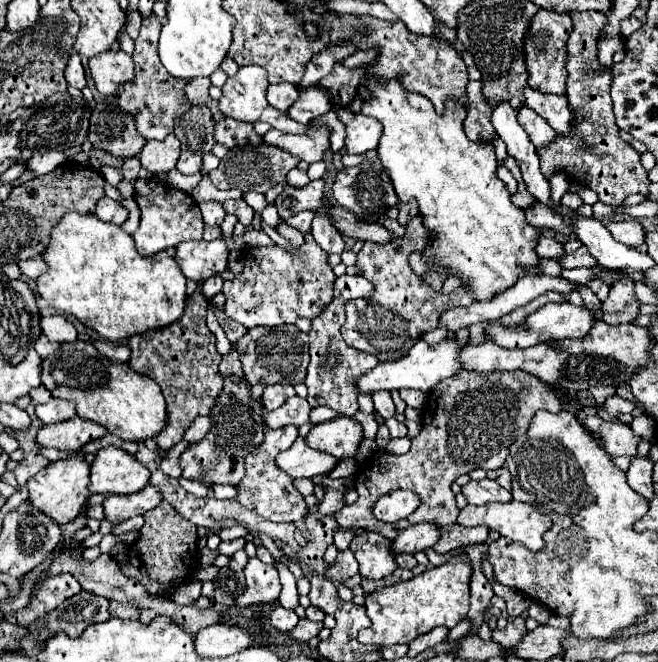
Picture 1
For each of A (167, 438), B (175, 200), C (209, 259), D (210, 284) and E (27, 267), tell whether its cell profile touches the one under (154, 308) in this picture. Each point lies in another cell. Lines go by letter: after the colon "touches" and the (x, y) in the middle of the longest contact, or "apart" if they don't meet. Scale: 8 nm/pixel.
A: touches (164, 326)
B: touches (140, 253)
C: touches (180, 269)
D: apart
E: touches (46, 270)

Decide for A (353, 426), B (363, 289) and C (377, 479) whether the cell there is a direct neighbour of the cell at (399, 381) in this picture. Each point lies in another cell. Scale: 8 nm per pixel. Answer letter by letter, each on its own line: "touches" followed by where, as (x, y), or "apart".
A: apart
B: touches (363, 375)
C: touches (446, 377)

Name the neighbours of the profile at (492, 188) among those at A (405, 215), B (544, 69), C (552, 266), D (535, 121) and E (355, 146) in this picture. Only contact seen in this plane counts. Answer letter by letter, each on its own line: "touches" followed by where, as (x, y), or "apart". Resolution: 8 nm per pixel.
A: touches (409, 201)
B: apart
C: touches (536, 265)
D: apart
E: touches (378, 121)

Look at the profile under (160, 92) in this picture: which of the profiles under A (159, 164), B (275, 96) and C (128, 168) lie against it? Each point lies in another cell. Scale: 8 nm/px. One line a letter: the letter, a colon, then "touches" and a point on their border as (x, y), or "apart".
A: touches (161, 139)
B: apart
C: apart

